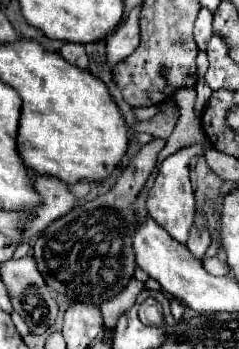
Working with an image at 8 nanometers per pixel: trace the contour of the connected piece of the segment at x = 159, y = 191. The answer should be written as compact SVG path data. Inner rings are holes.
M192 144L192 146L186 146L174 154L170 154L162 166L160 166L160 172L156 176L156 182L148 194L148 200L146 200L146 206L148 206L148 214L160 222L160 226L172 236L176 238L180 244L186 244L188 240L188 234L190 234L190 226L194 224L194 214L196 214L196 208L194 208L194 192L192 192L192 186L190 186L190 178L188 178L188 172L190 172L190 160L194 156L204 156L206 154L206 148L204 144Z

